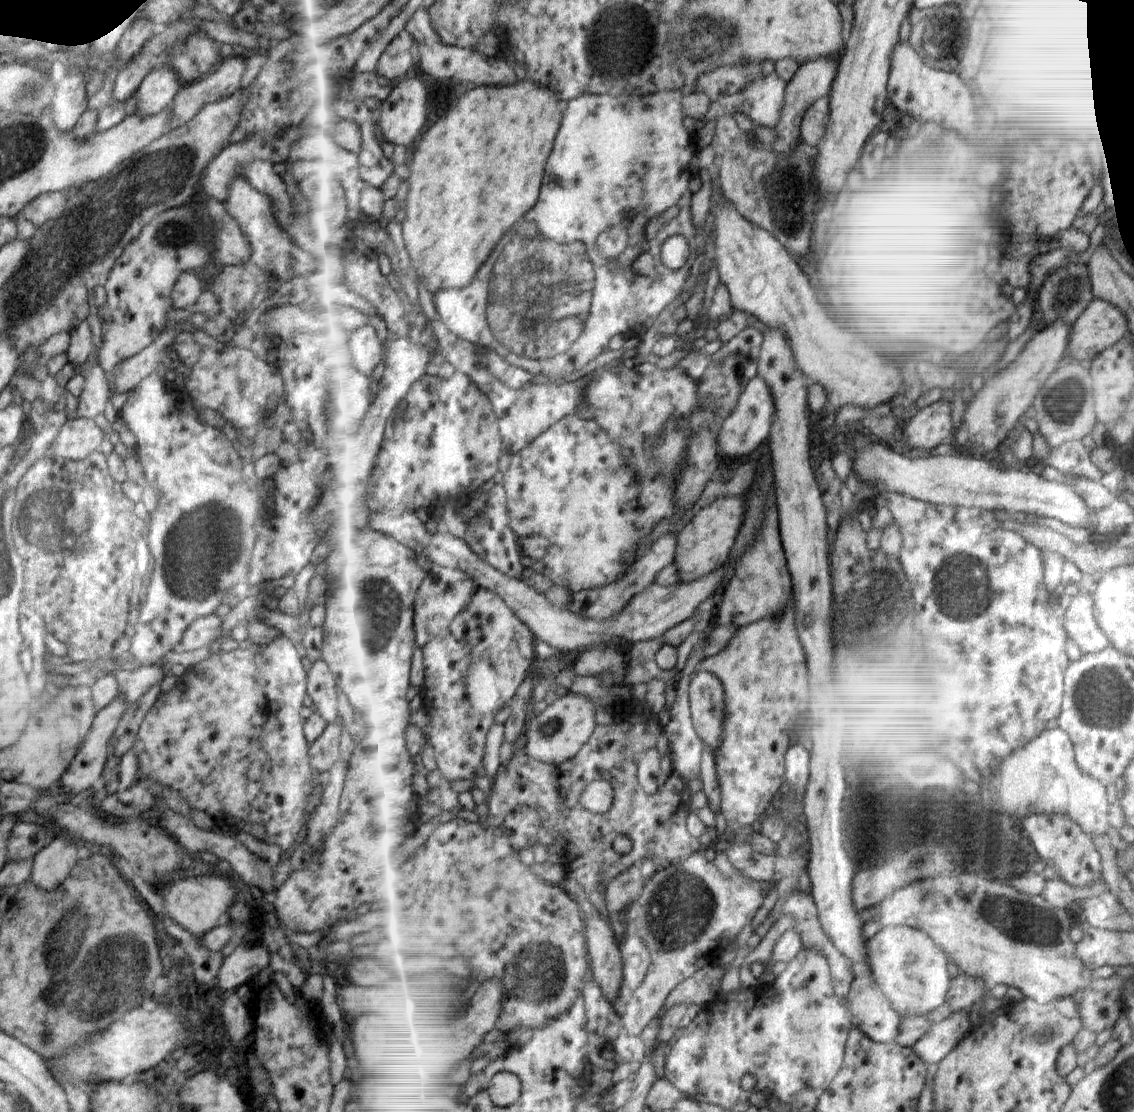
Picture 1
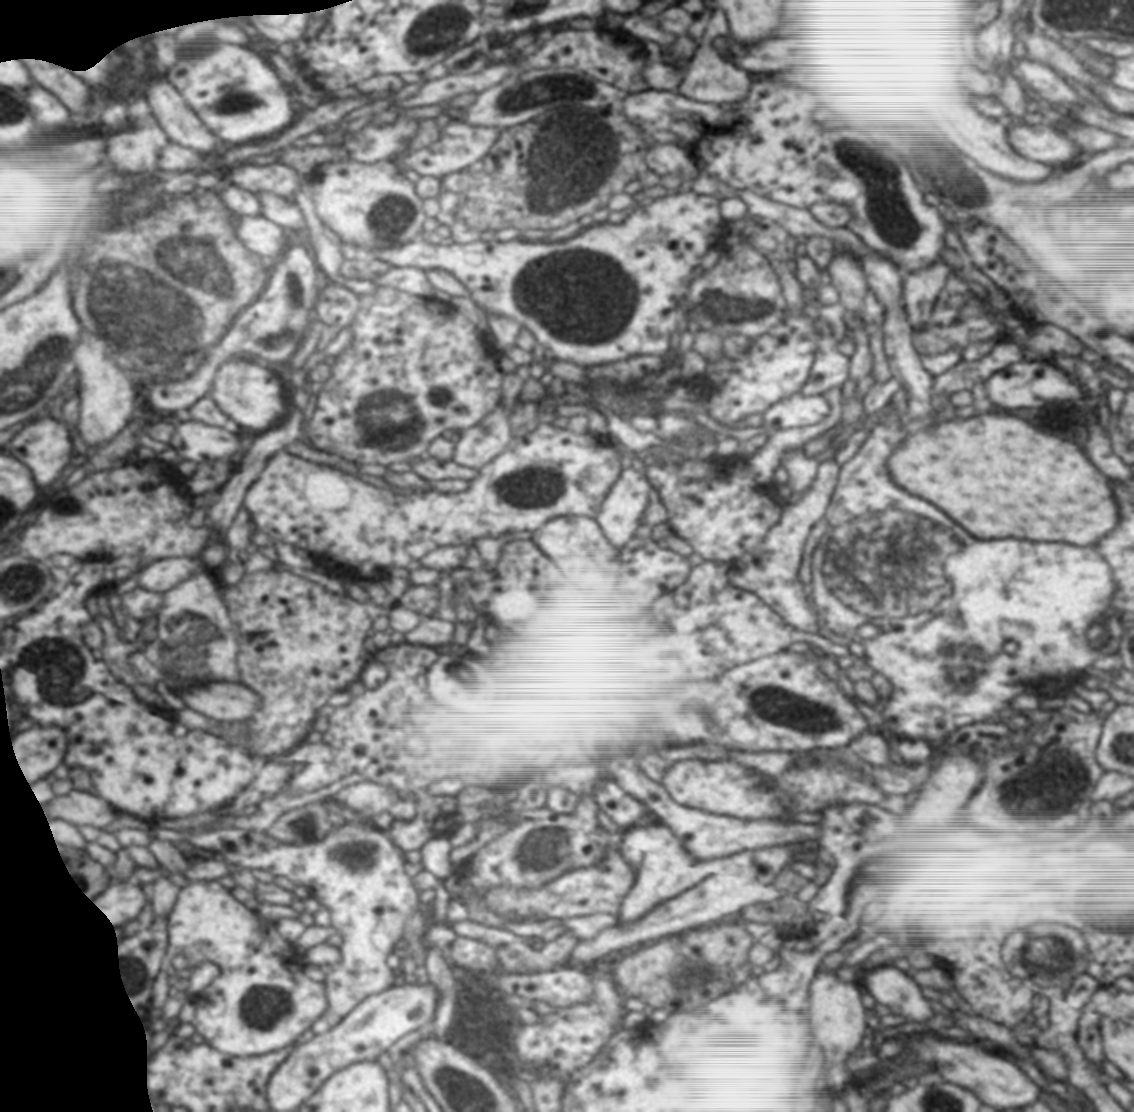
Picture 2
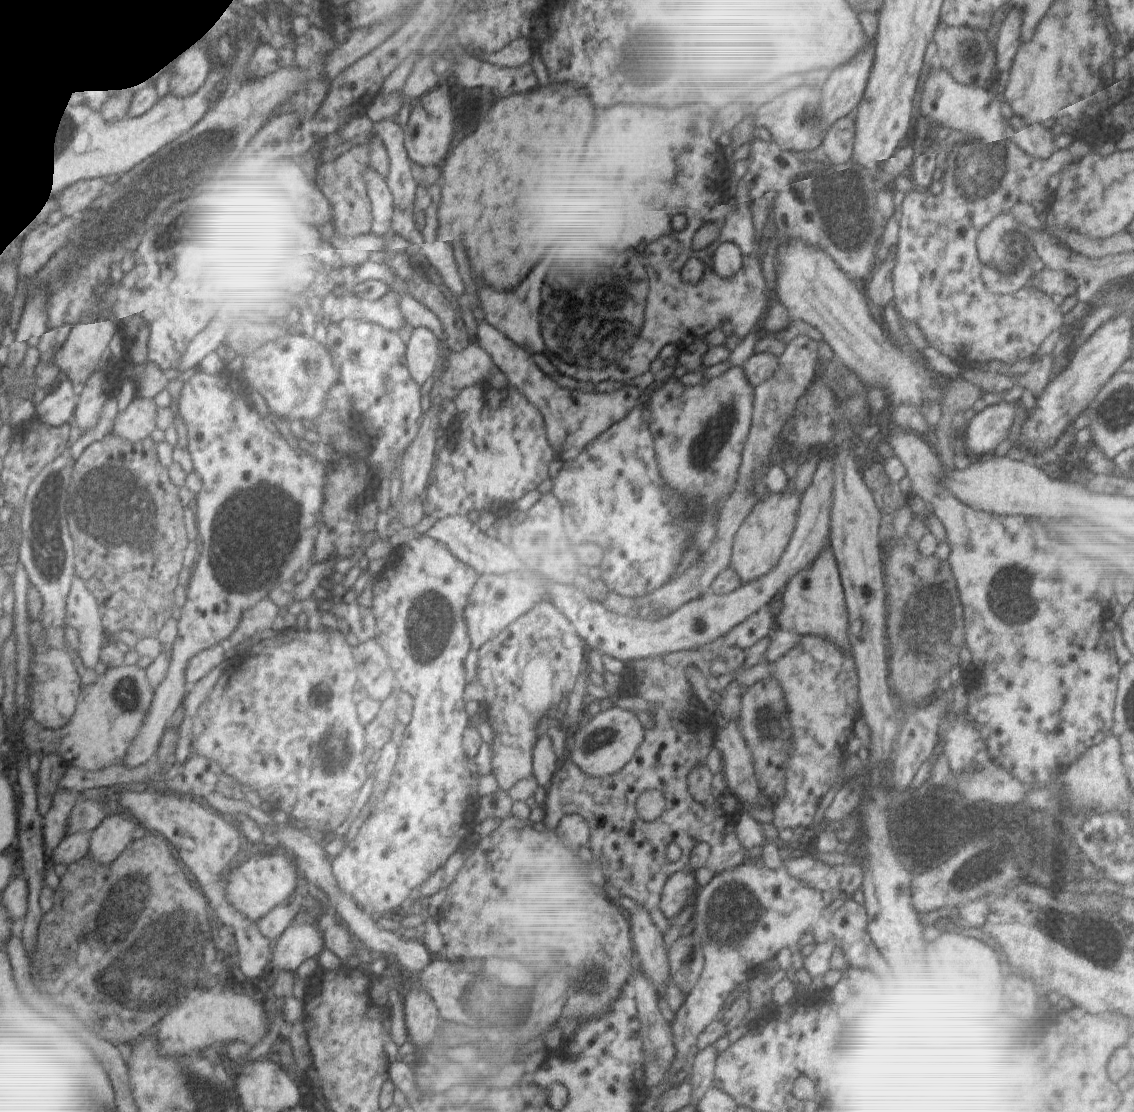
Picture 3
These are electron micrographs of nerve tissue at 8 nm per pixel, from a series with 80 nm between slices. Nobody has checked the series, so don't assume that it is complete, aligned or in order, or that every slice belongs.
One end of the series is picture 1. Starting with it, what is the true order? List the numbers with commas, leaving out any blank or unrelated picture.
1, 3, 2

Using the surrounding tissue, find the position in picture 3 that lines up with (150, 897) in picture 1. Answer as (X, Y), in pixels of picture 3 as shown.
(195, 882)

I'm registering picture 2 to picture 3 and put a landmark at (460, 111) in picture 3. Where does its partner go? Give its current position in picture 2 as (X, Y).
(1052, 406)

